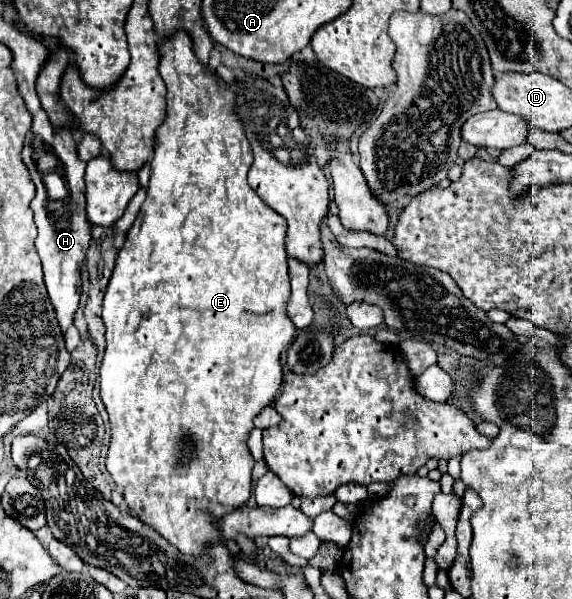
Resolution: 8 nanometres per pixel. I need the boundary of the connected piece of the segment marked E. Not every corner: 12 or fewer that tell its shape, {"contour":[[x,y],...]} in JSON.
{"contour":[[175,34],[103,300],[107,472],[193,558],[295,338],[285,218]]}

